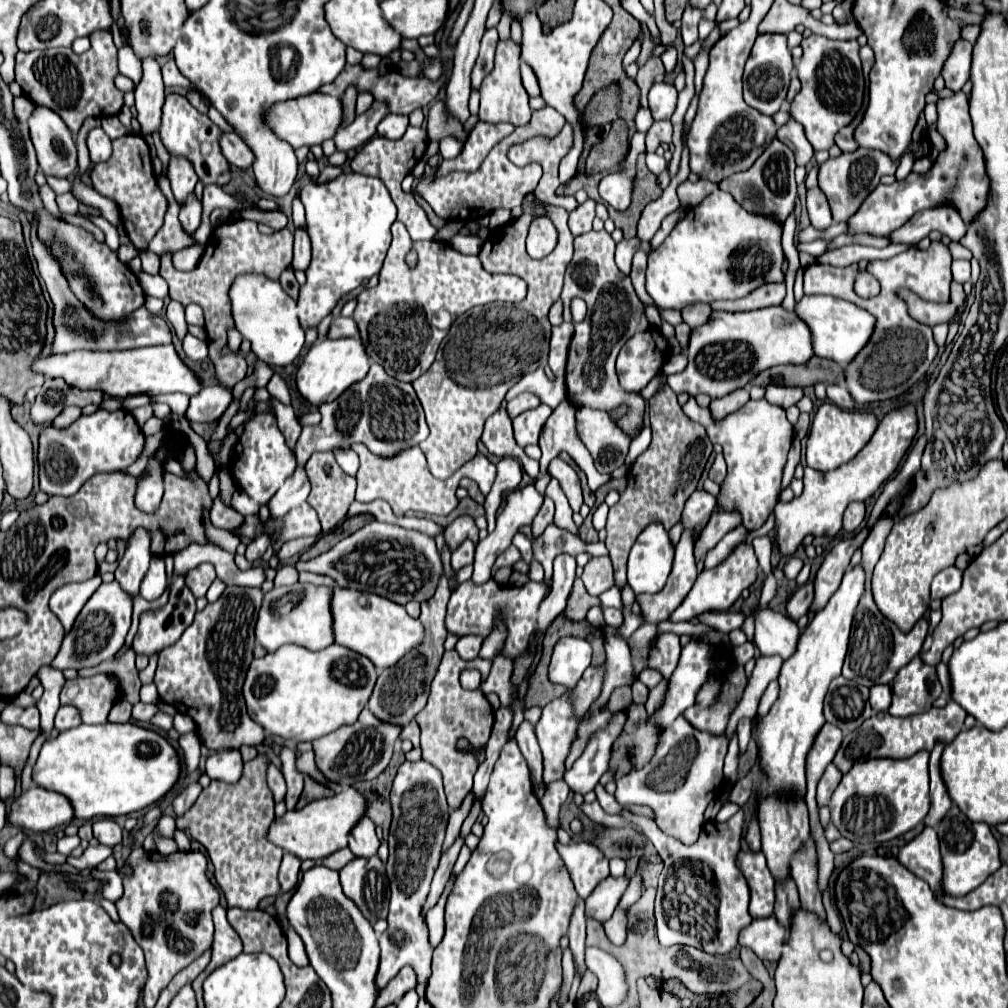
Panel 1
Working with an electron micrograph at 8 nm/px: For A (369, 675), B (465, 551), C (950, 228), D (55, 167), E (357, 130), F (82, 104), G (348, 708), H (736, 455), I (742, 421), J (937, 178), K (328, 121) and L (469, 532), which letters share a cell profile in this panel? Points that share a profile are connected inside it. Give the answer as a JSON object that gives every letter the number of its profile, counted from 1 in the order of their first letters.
{"A":1,"B":2,"C":3,"D":4,"E":5,"F":6,"G":1,"H":7,"I":7,"J":8,"K":9,"L":10}

